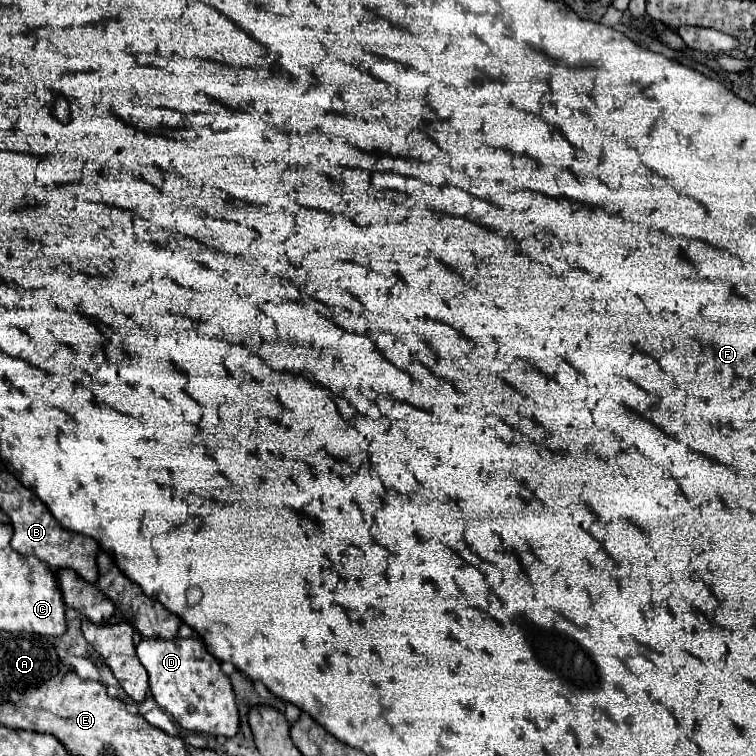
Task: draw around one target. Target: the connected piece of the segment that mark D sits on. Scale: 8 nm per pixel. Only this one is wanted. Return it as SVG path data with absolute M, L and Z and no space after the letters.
M199 637L193 639L143 639L137 645L137 657L149 673L149 687L157 705L189 731L213 737L233 737L239 731L239 711L229 677L221 671L219 661L207 651Z

